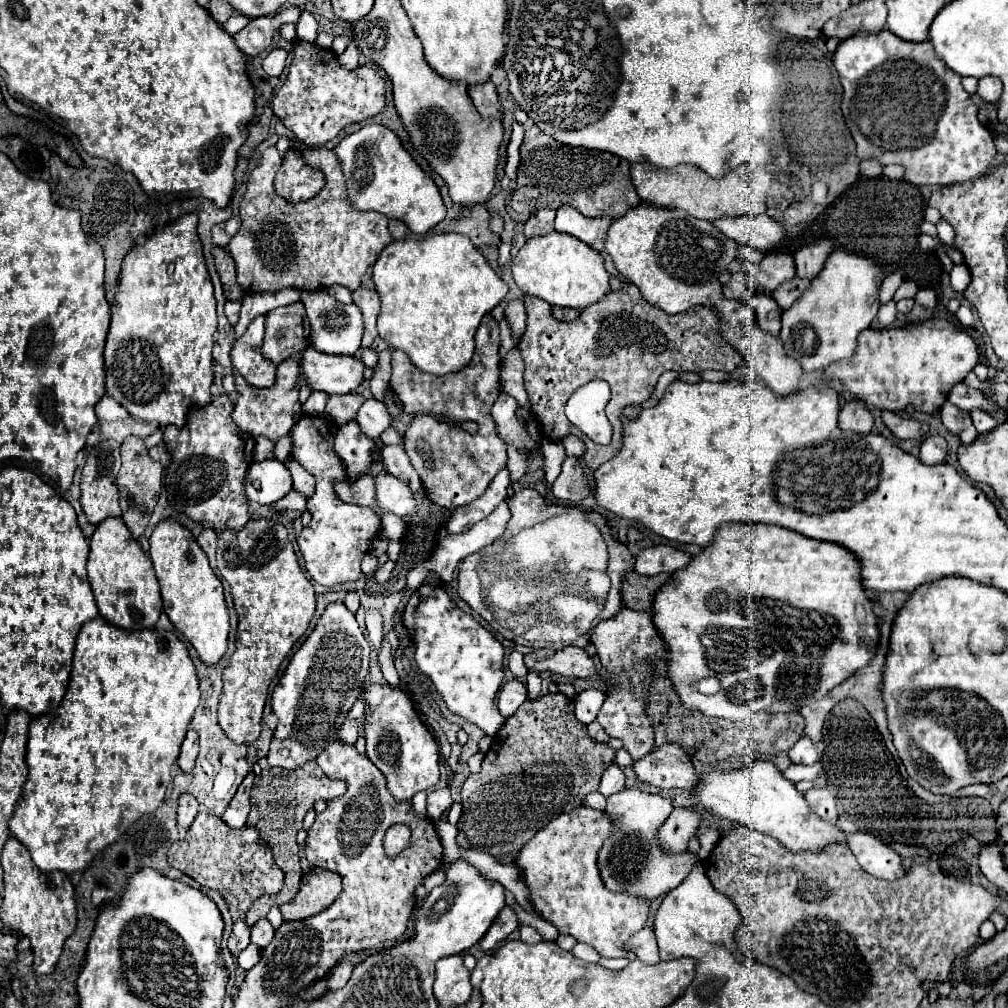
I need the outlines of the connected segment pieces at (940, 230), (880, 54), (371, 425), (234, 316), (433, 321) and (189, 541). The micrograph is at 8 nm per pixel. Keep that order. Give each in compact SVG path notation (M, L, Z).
M941 218L939 222L937 222L937 236L939 236L939 240L943 242L943 244L947 244L947 246L951 246L951 236L953 236L953 228Z
M889 30L875 36L855 34L843 40L835 54L833 66L843 86L841 112L845 124L855 140L855 154L859 160L875 160L879 164L897 164L905 168L903 180L913 186L947 186L985 176L995 164L995 144L991 132L979 122L977 106L961 86L961 76L955 74L935 54L933 44L905 42Z
M375 398L365 400L365 404L359 408L355 420L357 420L361 432L373 440L379 438L381 432L391 426L391 418L389 418L385 404Z
M229 300L227 304L225 304L225 316L227 316L227 320L235 326L237 324L237 320L239 320L239 312L241 312L241 302L239 300Z
M429 234L423 240L393 240L381 250L373 266L373 282L381 298L381 314L377 318L379 336L391 348L403 350L419 370L431 374L459 372L469 364L475 350L477 326L507 294L507 284L487 264L479 248L461 234Z
M171 518L161 520L155 526L149 542L149 554L161 586L165 614L175 624L175 628L193 644L193 648L199 652L199 658L205 664L217 664L227 650L229 612L225 606L221 580L213 574L207 554L197 544L193 534L183 524Z

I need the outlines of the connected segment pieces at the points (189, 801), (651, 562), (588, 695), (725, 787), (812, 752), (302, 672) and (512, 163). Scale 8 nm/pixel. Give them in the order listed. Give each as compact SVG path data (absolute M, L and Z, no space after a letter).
M181 794L179 796L179 810L177 810L177 822L183 826L183 828L189 828L193 824L193 818L197 816L199 812L199 802L195 800L195 796L191 794Z
M657 544L651 548L639 550L635 558L635 572L641 576L653 576L659 572L675 572L691 560L691 554L681 552L679 548L669 544Z
M595 688L585 690L585 692L579 692L575 696L575 716L583 724L591 724L597 718L597 714L599 714L603 702L605 702L605 696L607 696L605 692L595 690Z
M755 760L745 770L733 772L707 772L705 778L693 790L693 796L701 802L701 808L711 810L715 816L729 822L739 822L755 828L779 840L789 852L821 852L831 844L847 844L845 832L831 822L823 822L807 804L801 792L795 790L793 782L785 780L783 774L765 760Z
M801 736L793 748L789 748L787 756L791 758L793 764L815 764L821 756L819 748L807 738L807 736Z
M343 602L329 604L273 688L271 708L277 714L279 724L267 756L271 766L291 770L317 758L325 746L335 742L339 726L345 722L349 708L361 694L369 668L369 652L369 642L363 636L355 614L349 612Z
M513 122L511 126L511 138L507 144L507 162L505 162L505 174L515 180L515 172L519 166L519 146L523 140L523 126L519 122Z

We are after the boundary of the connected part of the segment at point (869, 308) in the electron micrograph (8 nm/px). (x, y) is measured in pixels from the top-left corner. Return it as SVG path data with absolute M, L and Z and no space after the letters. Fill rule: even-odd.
M833 250L811 286L783 312L781 340L787 356L795 358L803 372L823 370L831 362L843 360L855 352L857 336L869 328L879 310L879 288L883 272L875 260L851 254L847 250Z

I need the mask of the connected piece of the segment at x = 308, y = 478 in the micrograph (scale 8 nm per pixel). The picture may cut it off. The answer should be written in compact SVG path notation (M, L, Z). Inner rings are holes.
M287 456L285 464L287 464L287 468L291 470L291 476L293 476L293 490L297 490L305 496L311 496L311 492L315 492L313 476L307 474L307 470L301 468L301 464L293 456Z

